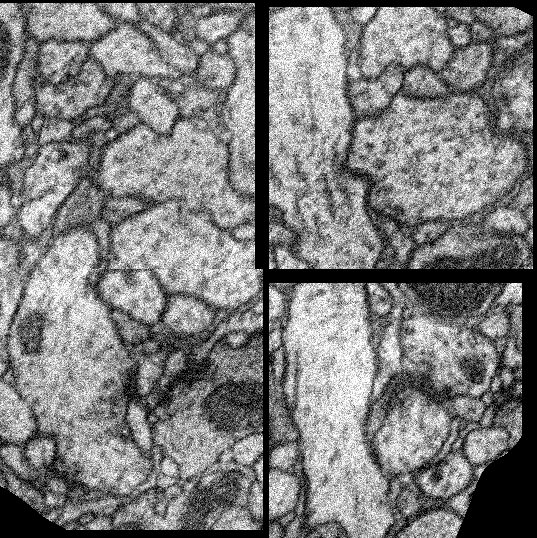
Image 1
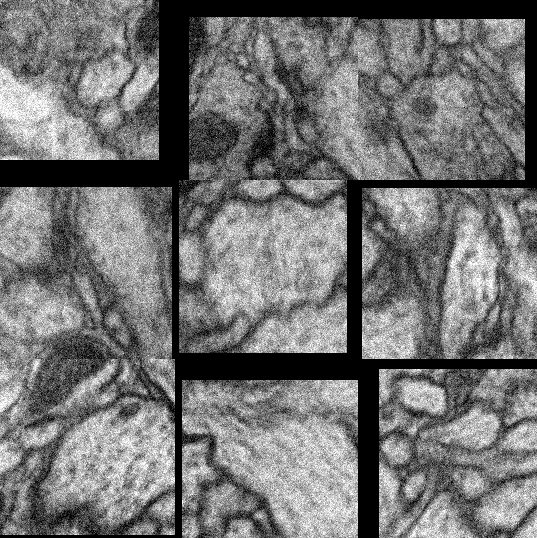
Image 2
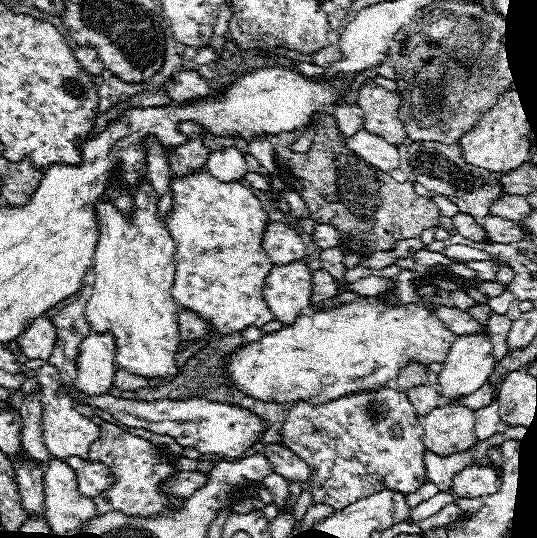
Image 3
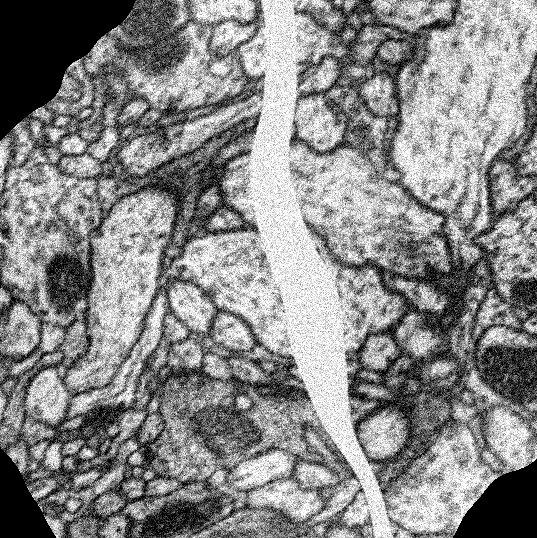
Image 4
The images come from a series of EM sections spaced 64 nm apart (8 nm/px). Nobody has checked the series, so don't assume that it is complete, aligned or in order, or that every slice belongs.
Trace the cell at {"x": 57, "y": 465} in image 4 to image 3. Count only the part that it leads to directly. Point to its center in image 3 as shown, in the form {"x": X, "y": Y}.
{"x": 498, "y": 305}

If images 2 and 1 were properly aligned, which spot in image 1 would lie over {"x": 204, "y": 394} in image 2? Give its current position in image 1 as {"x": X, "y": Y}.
{"x": 322, "y": 219}

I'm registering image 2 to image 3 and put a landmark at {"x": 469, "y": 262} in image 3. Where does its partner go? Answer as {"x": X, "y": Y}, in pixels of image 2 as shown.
{"x": 271, "y": 39}

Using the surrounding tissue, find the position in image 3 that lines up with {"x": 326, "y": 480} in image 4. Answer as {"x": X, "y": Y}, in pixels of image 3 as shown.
{"x": 338, "y": 100}

